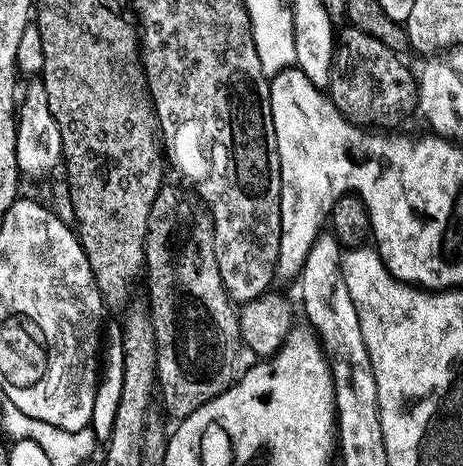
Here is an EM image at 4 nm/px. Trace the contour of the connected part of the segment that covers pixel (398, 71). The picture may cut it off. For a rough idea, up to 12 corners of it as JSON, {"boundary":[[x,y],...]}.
{"boundary":[[348,27],[330,98],[361,127],[396,127],[417,108],[401,54]]}

